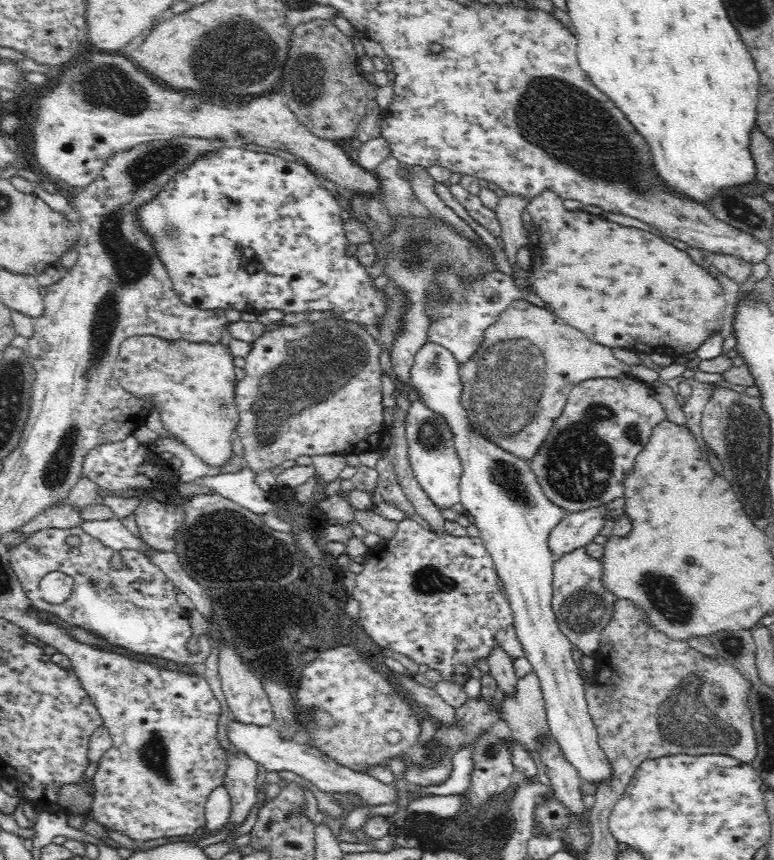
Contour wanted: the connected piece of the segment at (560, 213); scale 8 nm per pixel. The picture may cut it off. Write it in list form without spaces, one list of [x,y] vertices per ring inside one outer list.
[[[546,189],[543,193],[534,196],[525,206],[525,210],[532,216],[532,223],[538,244],[531,245],[532,270],[529,271],[529,278],[533,284],[533,290],[542,300],[552,307],[553,313],[560,317],[566,324],[581,330],[590,340],[603,344],[610,348],[627,348],[634,352],[652,353],[669,355],[676,354],[682,350],[682,356],[686,350],[695,350],[712,333],[720,332],[722,335],[734,334],[732,329],[732,316],[728,314],[728,304],[724,301],[724,294],[716,278],[709,273],[706,265],[698,265],[685,251],[674,247],[658,235],[634,227],[620,226],[616,222],[605,220],[601,216],[593,216],[582,210],[570,211],[564,207],[563,200],[554,191]]]

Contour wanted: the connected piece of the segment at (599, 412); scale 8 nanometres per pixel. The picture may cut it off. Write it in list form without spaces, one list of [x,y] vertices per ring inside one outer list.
[[[632,376],[592,377],[573,386],[563,404],[562,416],[554,421],[546,442],[528,461],[537,483],[553,504],[565,511],[579,511],[606,506],[616,498],[624,498],[626,473],[634,468],[636,456],[642,452],[641,446],[650,440],[654,426],[666,420],[666,414],[653,394],[654,389]]]

